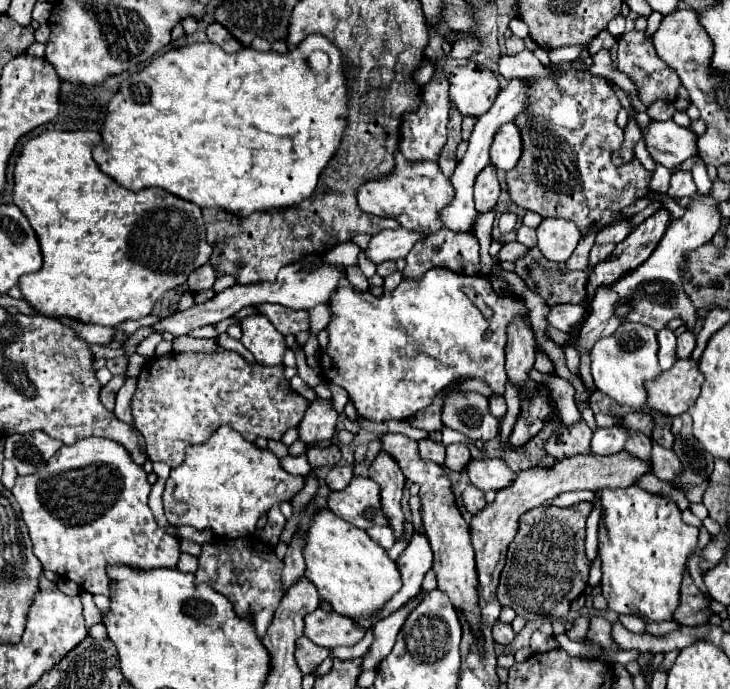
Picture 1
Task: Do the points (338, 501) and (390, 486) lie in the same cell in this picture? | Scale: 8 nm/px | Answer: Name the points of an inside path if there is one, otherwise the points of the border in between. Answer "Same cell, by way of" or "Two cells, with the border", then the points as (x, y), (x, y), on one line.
Two cells, with the border (369, 477), (372, 478), (378, 484), (378, 487), (380, 487), (381, 510), (383, 511), (385, 518), (387, 519), (387, 525)

